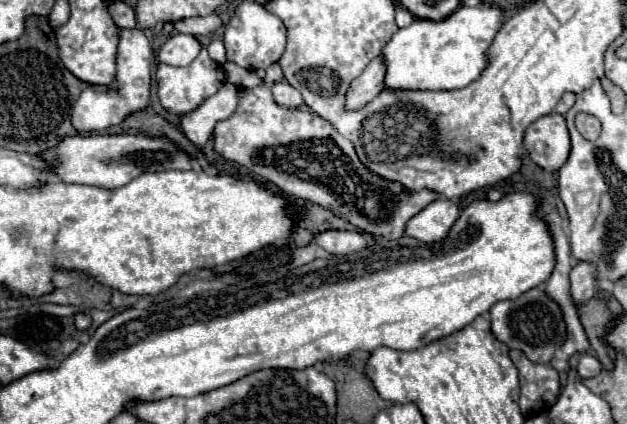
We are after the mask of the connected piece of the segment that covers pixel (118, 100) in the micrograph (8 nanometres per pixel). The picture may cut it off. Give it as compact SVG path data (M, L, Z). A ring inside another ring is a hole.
M123 29L121 31L121 41L119 41L119 51L117 51L117 79L113 87L117 89L117 97L109 95L95 95L93 89L85 89L77 103L73 105L73 127L77 131L103 131L111 125L119 125L127 115L137 113L149 105L149 85L151 85L151 63L153 63L153 47L149 39L143 35L141 29Z

